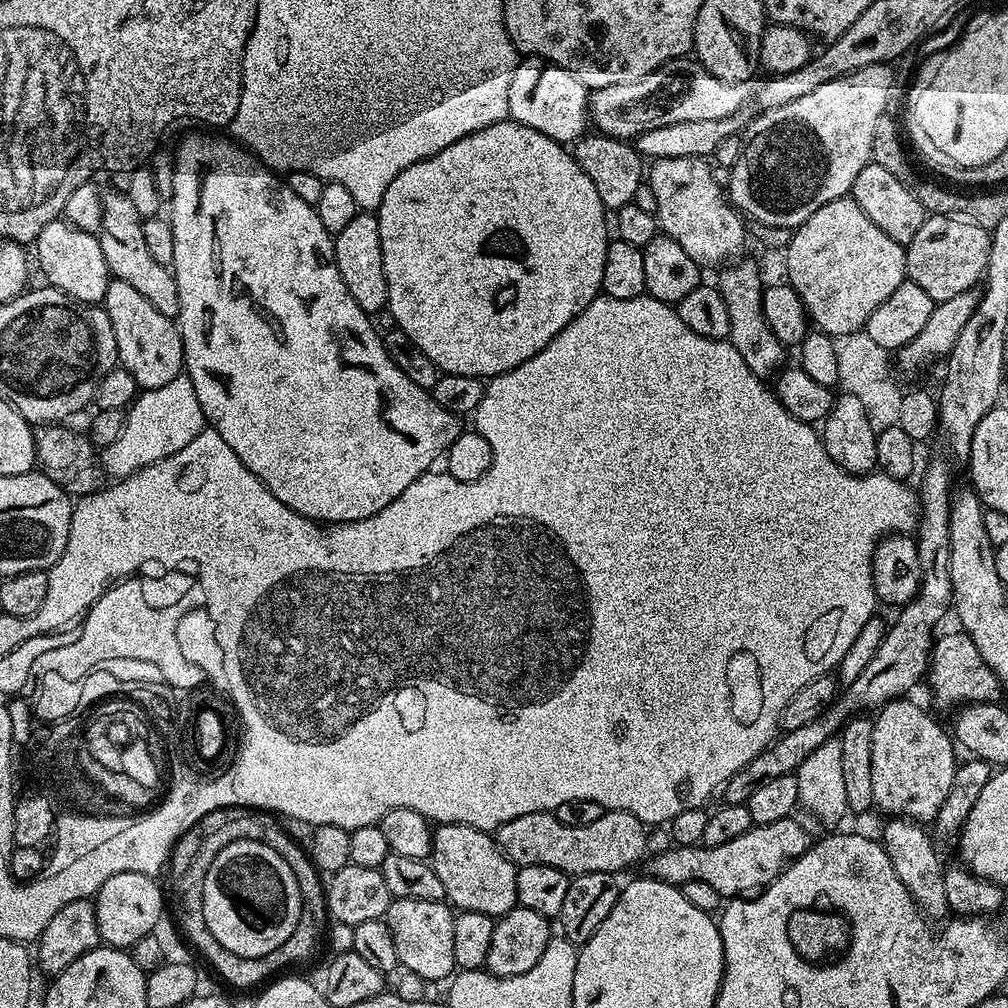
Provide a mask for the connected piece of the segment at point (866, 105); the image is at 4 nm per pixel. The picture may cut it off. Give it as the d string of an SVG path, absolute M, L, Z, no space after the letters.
M875 64L866 66L857 72L846 74L842 78L834 78L826 82L826 86L818 86L818 90L805 94L803 98L797 98L794 102L786 102L786 106L778 106L774 110L757 115L756 124L760 129L752 137L743 141L743 148L737 162L730 169L728 184L726 180L726 195L733 208L743 214L749 221L757 220L757 225L768 228L786 228L795 230L800 227L814 210L826 206L826 202L834 202L838 198L848 196L854 186L854 178L862 174L862 170L869 164L872 158L872 147L874 146L874 129L878 127L878 118L882 118L889 111L888 99L892 96L892 72L888 64Z

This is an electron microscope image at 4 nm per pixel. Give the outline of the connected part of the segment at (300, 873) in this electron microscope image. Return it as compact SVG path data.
M277 831L271 837L270 843L272 849L286 862L286 866L290 866L300 891L298 926L294 926L294 934L290 934L290 938L286 938L286 942L282 942L282 946L278 946L278 950L270 950L270 954L259 956L253 960L242 960L238 954L230 954L230 950L226 950L226 946L222 946L222 942L218 942L218 938L214 938L214 934L210 934L210 930L200 932L200 924L188 924L188 932L192 932L192 939L188 944L193 949L197 948L212 963L213 970L232 988L257 987L256 989L259 989L261 986L267 985L273 978L295 969L292 968L295 964L306 963L319 950L320 940L322 944L326 936L324 920L329 919L328 898L322 873L312 863L309 853L296 841L291 840L285 832Z

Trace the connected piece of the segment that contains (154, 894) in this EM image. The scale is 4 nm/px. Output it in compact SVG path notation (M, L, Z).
M119 872L102 886L94 897L96 906L96 925L100 931L100 939L105 945L121 950L131 949L144 936L153 935L156 923L160 915L166 912L166 896L156 885L157 881L146 874L134 874L133 872Z

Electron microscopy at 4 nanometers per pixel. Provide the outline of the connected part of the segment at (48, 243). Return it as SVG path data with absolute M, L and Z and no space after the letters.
M61 218L50 222L42 230L42 234L38 234L38 238L34 242L36 248L36 256L34 252L34 260L40 263L40 268L44 271L44 276L51 287L56 288L59 292L65 292L66 295L74 300L79 300L81 304L100 304L103 301L110 273L106 266L106 258L102 254L102 246L99 239L93 233L78 230L73 224L69 224L67 220Z

